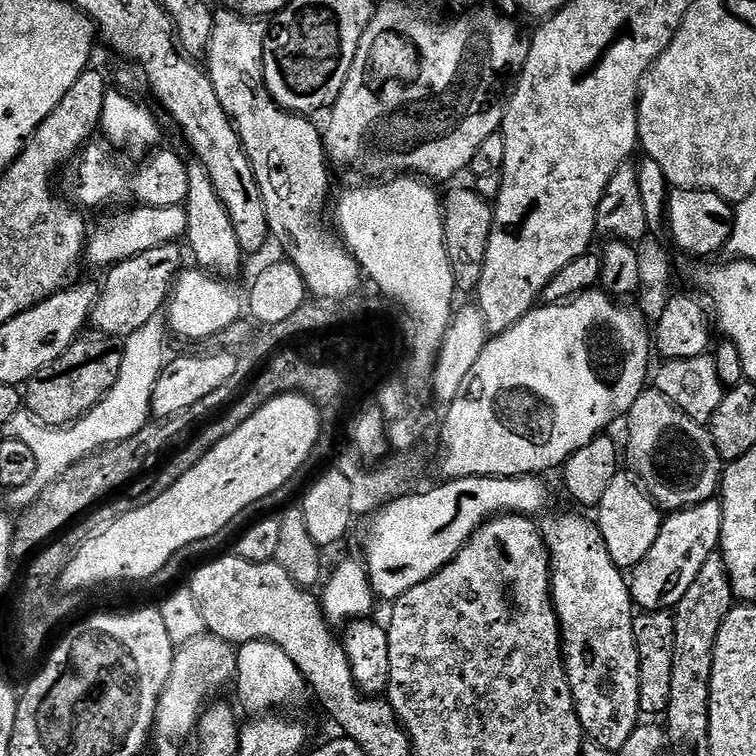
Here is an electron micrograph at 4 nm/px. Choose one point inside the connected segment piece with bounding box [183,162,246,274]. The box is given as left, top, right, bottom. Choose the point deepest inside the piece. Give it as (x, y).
(211, 235)

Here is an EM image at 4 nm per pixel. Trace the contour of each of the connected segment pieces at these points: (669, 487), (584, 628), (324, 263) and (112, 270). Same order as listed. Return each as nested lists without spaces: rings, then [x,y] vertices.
[[[646,390],[643,394],[634,402],[634,406],[628,411],[626,417],[626,423],[628,423],[628,456],[626,452],[626,460],[630,465],[631,471],[634,473],[637,481],[642,485],[645,492],[660,505],[664,510],[677,510],[683,508],[694,507],[696,504],[704,503],[707,500],[713,499],[717,495],[720,486],[720,477],[722,475],[722,461],[718,454],[718,450],[715,449],[714,442],[711,441],[711,434],[709,429],[705,425],[694,422],[686,414],[682,414],[682,410],[678,410],[675,406],[663,396],[662,393],[655,390]]]
[[[548,510],[539,517],[538,527],[544,545],[548,548],[548,571],[552,582],[552,605],[556,607],[556,617],[560,620],[560,638],[564,649],[564,669],[568,675],[572,697],[576,703],[576,713],[583,726],[587,739],[591,743],[602,746],[606,750],[610,750],[613,754],[619,754],[622,746],[626,746],[626,738],[630,738],[630,734],[634,734],[636,725],[641,723],[642,713],[640,711],[640,703],[638,702],[638,650],[634,642],[634,605],[632,603],[632,589],[629,581],[626,579],[625,573],[610,558],[610,550],[606,550],[606,542],[600,533],[600,527],[597,526],[595,519],[579,516],[576,512],[552,512]]]
[[[220,10],[215,13],[212,21],[212,37],[206,49],[206,57],[208,56],[208,64],[206,63],[206,71],[208,76],[214,82],[214,94],[218,94],[218,102],[222,102],[222,110],[226,110],[226,114],[231,118],[233,126],[236,127],[236,133],[240,135],[242,146],[248,155],[250,166],[254,170],[254,178],[258,178],[258,190],[262,190],[262,202],[266,206],[266,222],[268,230],[273,241],[284,247],[283,255],[292,261],[294,266],[298,266],[298,270],[302,274],[302,278],[306,282],[309,293],[313,297],[325,296],[326,298],[338,299],[345,296],[354,296],[361,291],[360,280],[362,281],[362,269],[359,262],[353,258],[351,252],[344,247],[343,240],[331,227],[324,225],[324,203],[328,200],[328,168],[330,169],[330,161],[328,151],[324,148],[324,137],[319,127],[315,128],[311,124],[309,117],[304,114],[287,112],[285,108],[281,108],[279,104],[273,100],[270,90],[266,86],[266,78],[264,77],[264,37],[266,35],[265,25],[257,22],[255,19],[240,16],[237,12],[229,12]]]
[[[176,242],[166,246],[154,246],[154,250],[146,250],[134,258],[126,258],[126,262],[111,265],[106,272],[108,277],[100,284],[100,297],[96,299],[96,305],[92,311],[91,327],[96,327],[93,329],[97,333],[117,338],[128,337],[141,329],[159,309],[169,303],[172,289],[182,271],[180,263],[183,262],[184,256],[180,253],[180,247],[181,245]]]

